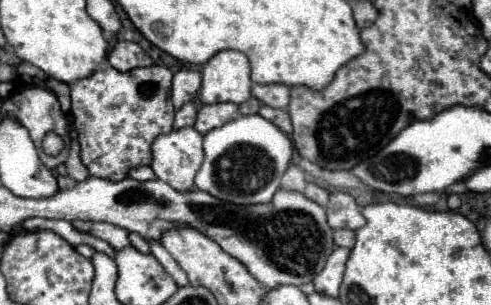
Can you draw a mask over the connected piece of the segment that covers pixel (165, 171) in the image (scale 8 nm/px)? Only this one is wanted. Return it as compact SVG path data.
M194 128L172 130L170 134L158 136L152 144L152 154L156 178L180 192L194 188L194 176L204 160L202 136Z

